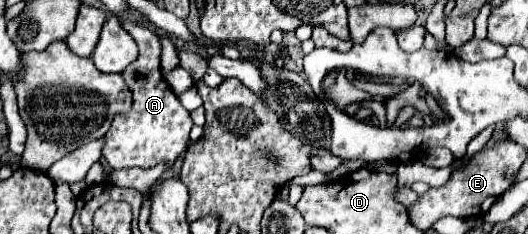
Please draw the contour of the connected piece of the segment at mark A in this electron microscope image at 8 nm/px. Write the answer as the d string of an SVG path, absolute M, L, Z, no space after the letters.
M125 20L123 28L135 38L139 44L139 58L125 68L123 76L127 86L133 92L133 108L129 114L115 116L115 122L107 136L103 136L103 158L111 168L153 168L157 164L165 164L171 168L179 156L189 148L189 132L193 128L193 120L189 110L185 110L175 96L175 92L167 86L161 74L161 42L159 36L149 28L135 22Z

